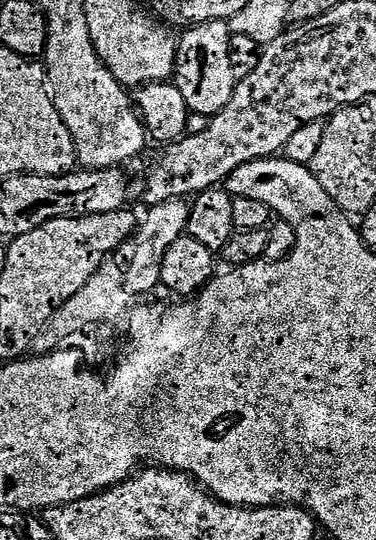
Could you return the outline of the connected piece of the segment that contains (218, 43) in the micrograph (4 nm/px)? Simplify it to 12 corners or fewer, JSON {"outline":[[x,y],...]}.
{"outline":[[228,21],[180,35],[175,85],[194,115],[230,103]]}

